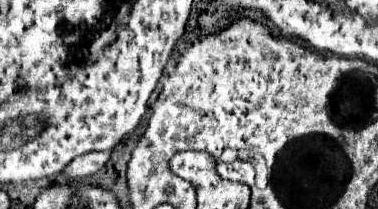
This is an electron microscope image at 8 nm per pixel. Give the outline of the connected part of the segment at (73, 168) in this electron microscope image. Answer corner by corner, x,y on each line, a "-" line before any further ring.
113,149
109,151
93,151
93,153
85,153
81,157
75,157
67,167
65,167
65,175
69,179
83,179
89,177
93,173
97,173
111,157

